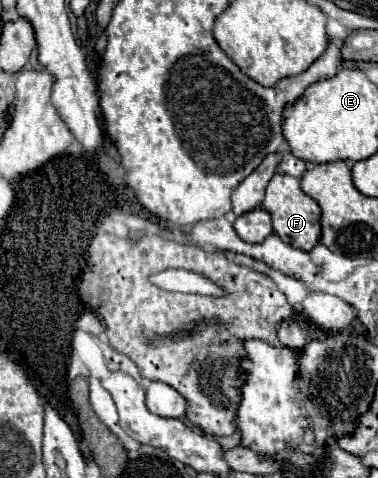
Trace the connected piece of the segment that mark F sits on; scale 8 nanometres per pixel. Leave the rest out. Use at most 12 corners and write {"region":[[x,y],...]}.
{"region":[[275,172],[261,208],[285,244],[319,242],[321,208],[297,178]]}

